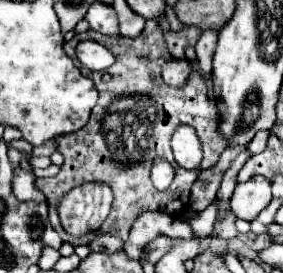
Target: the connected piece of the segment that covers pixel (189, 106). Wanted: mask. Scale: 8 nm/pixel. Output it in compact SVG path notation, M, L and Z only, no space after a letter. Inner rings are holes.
M157 27L157 35L153 35L153 37L147 37L145 33L141 33L135 39L123 37L123 35L109 37L109 35L103 35L99 31L89 29L89 31L81 33L81 35L75 35L71 41L65 41L65 45L63 45L65 53L75 61L77 67L81 67L81 65L77 63L75 47L81 41L85 41L85 39L103 41L103 45L115 55L113 67L129 67L129 75L127 75L129 79L125 81L125 87L121 87L123 77L125 77L125 75L121 75L121 71L115 71L115 75L113 73L87 73L87 77L91 77L95 81L95 87L99 91L97 107L91 113L89 123L81 131L57 137L57 151L63 155L63 165L61 165L59 173L55 177L35 179L37 189L41 189L45 193L45 197L47 197L47 203L49 203L49 221L55 225L55 229L61 235L63 241L69 241L71 235L67 235L63 231L57 207L59 207L61 199L73 187L77 187L81 183L87 183L87 181L105 181L105 183L109 183L109 187L113 189L113 205L111 205L109 217L103 221L101 231L113 233L113 235L121 237L123 241L127 241L127 235L129 235L133 219L141 211L145 211L145 209L159 209L159 211L169 213L171 217L183 217L183 213L189 207L189 203L187 203L189 189L191 189L193 181L197 179L199 171L213 167L217 163L219 155L229 145L229 139L219 129L221 117L219 117L217 99L209 97L209 93L207 93L209 89L207 89L205 77L199 71L193 69L191 75L189 75L189 79L187 79L187 83L183 87L171 87L171 85L163 83L161 67L167 61L171 61L171 53L169 53L169 49L165 45L165 39L163 39L163 33L161 33L159 27ZM107 77L109 77L109 85L105 85ZM107 87L109 89L117 87L119 93L123 95L117 101L117 109L119 109L119 113L123 113L123 121L119 121L119 123L113 121L113 125L111 125L113 129L109 133L105 133L105 123L103 123L103 117L101 117L103 109L109 109L109 105L113 101L113 93L107 91ZM125 105L127 105L127 111L125 111ZM181 123L195 127L197 135L199 135L199 139L203 143L203 161L201 161L201 167L195 169L195 171L183 169L173 159L173 153L171 153L169 141L171 141L173 131ZM157 155L169 159L169 163L175 167L175 179L169 185L169 189L165 189L165 191L155 189L153 183L151 183L151 179L149 179L151 161Z

